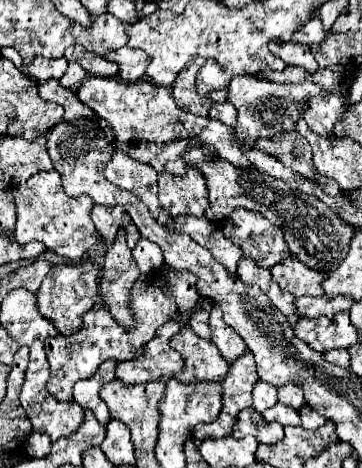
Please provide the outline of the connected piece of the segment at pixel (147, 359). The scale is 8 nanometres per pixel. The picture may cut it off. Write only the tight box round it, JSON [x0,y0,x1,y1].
[116,319,184,385]

